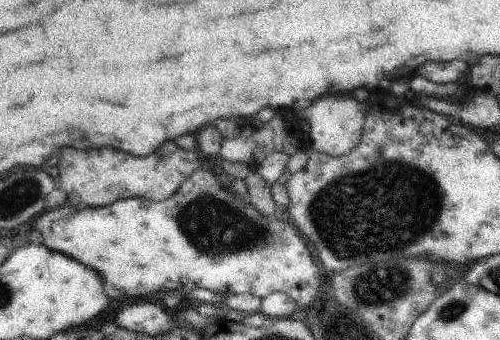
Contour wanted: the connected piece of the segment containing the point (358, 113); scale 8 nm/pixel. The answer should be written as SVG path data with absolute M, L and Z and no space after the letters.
M324 96L316 100L310 108L300 112L300 118L308 120L310 132L305 135L307 146L316 153L326 153L333 157L350 154L360 142L362 131L364 130L364 121L368 114L368 104L358 102L354 98L346 96Z

